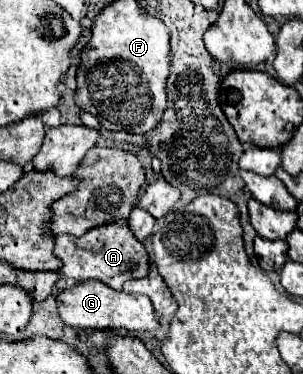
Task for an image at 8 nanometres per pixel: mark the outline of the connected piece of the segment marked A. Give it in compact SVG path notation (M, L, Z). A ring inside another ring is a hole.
M112 221L108 225L100 225L96 229L90 229L82 237L72 235L60 235L56 237L54 255L62 259L60 273L74 281L86 281L86 279L98 279L106 283L108 287L120 291L122 283L128 279L142 279L148 275L150 259L140 241L136 241L128 221Z

